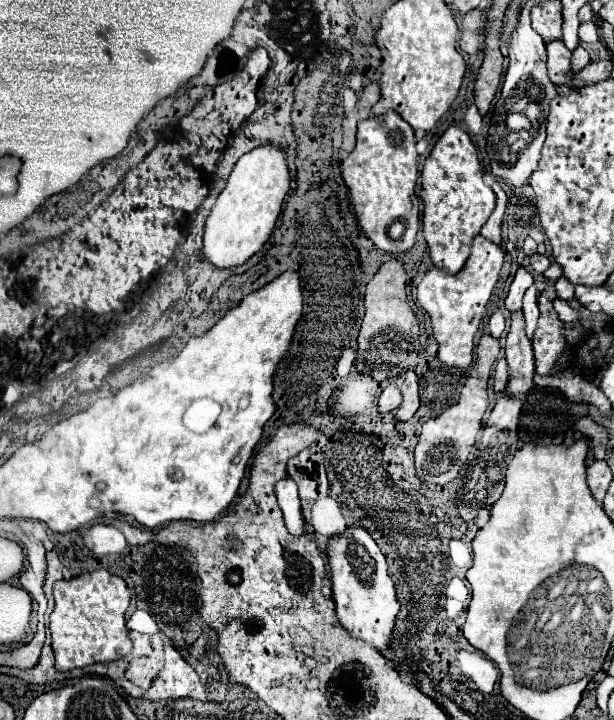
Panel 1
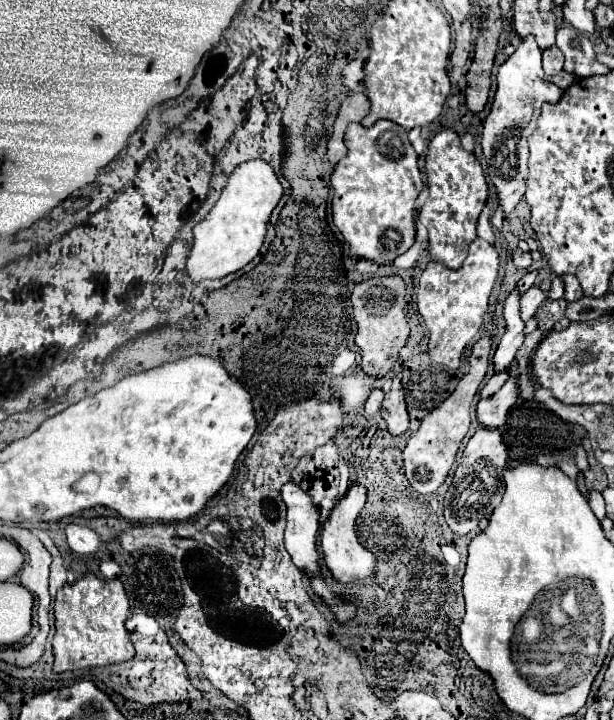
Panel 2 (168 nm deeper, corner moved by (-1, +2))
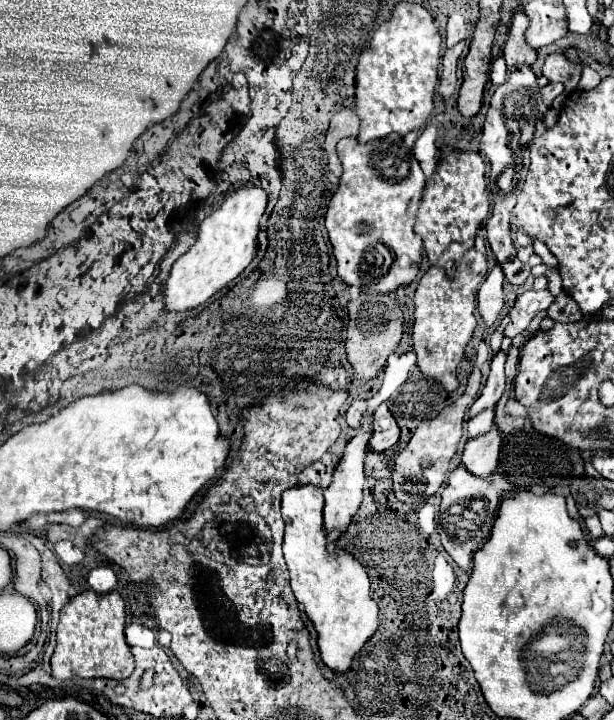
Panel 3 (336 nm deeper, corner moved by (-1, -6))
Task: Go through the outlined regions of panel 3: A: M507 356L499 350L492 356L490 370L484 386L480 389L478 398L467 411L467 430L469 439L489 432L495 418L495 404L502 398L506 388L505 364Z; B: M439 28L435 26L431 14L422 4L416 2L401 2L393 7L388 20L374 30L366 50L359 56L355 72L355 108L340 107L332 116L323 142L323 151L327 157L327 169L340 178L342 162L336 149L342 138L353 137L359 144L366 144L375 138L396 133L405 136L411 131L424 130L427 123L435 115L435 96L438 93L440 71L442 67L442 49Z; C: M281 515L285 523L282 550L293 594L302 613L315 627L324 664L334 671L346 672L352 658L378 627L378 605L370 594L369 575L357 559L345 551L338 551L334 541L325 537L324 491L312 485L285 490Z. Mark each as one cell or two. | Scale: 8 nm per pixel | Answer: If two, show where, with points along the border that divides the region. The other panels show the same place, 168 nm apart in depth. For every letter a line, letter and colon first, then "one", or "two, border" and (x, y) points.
A: two, border (494, 405), (478, 411), (467, 419)
B: two, border (353, 109), (360, 119), (359, 131), (356, 137)
C: one

